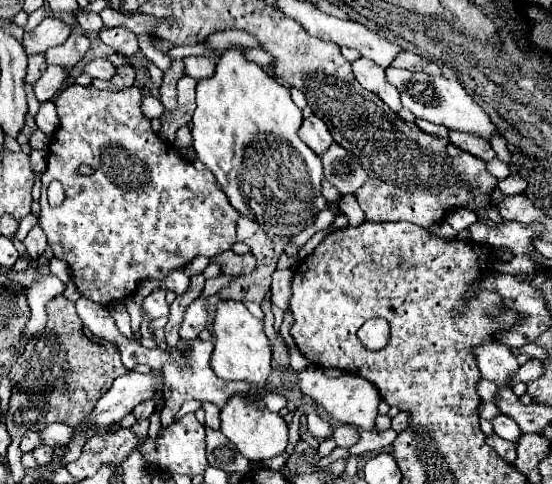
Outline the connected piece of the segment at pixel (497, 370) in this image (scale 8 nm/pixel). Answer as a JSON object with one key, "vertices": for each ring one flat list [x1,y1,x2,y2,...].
{"vertices":[[494,341,484,343,484,347,476,347,476,359,478,367,484,379,494,381,498,387,506,387,512,379,512,375,518,371,518,361,512,355,510,347]]}

